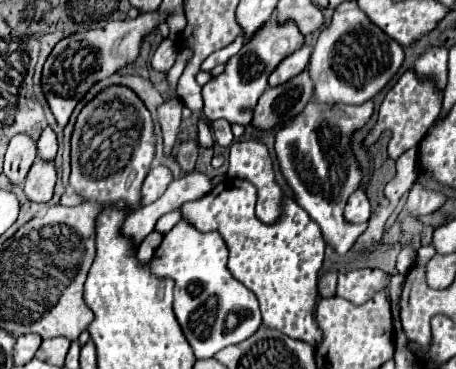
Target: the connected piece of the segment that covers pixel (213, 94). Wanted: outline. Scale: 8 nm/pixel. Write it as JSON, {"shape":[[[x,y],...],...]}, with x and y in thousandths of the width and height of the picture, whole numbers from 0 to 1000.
{"shape":[[[588,54],[557,98],[548,98],[544,114],[535,114],[531,141],[522,152],[509,152],[496,168],[496,184],[487,201],[465,206],[461,222],[443,233],[443,260],[447,260],[447,309],[456,325],[478,325],[491,320],[500,331],[518,336],[548,336],[553,325],[553,298],[575,260],[575,249],[588,238],[588,206],[601,195],[601,184],[636,152],[636,141],[649,141],[667,119],[667,92],[654,87],[654,70],[632,54],[632,60],[610,60],[610,54]]]}

